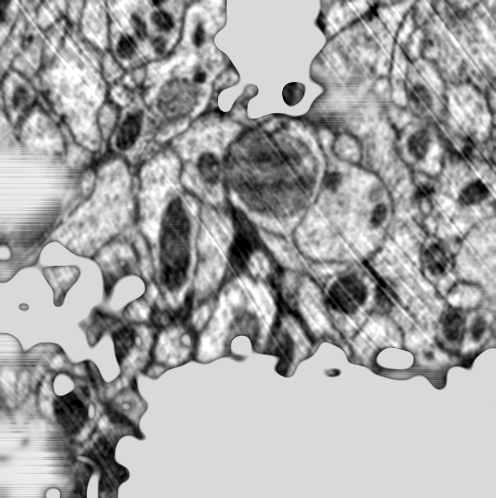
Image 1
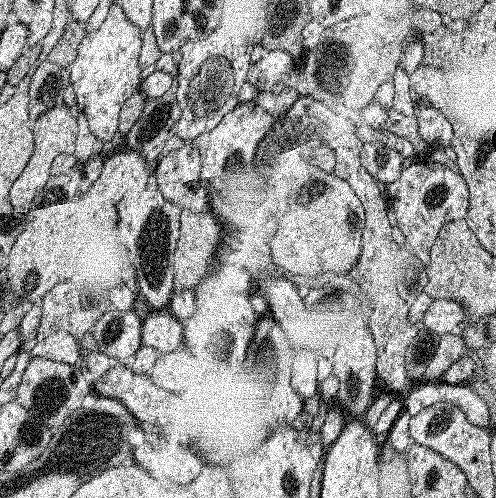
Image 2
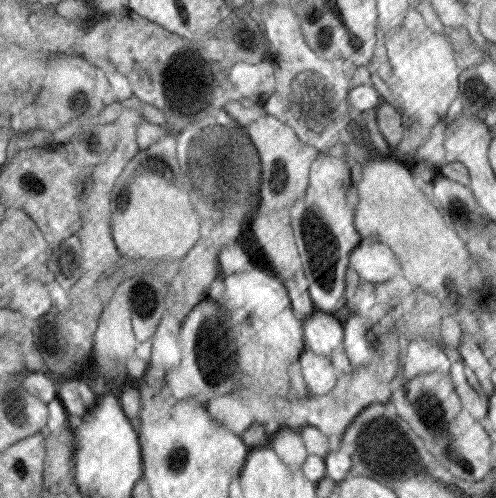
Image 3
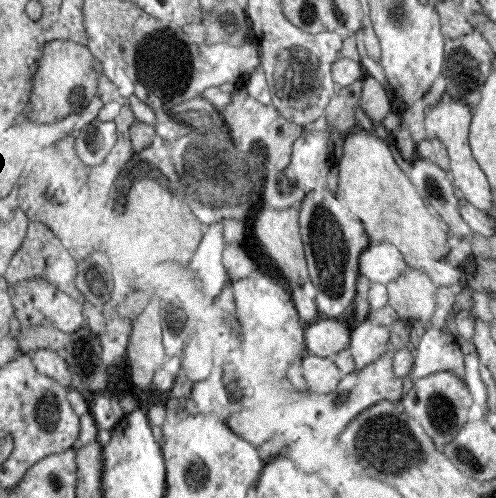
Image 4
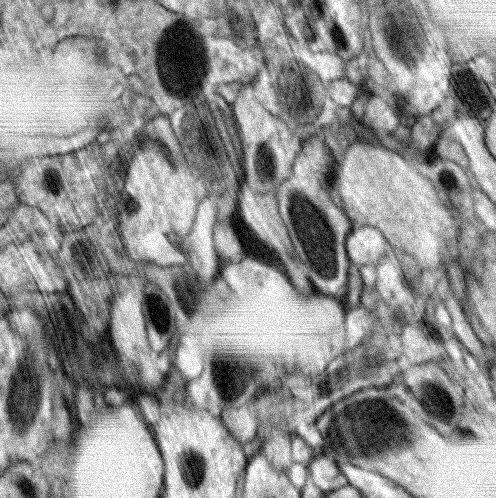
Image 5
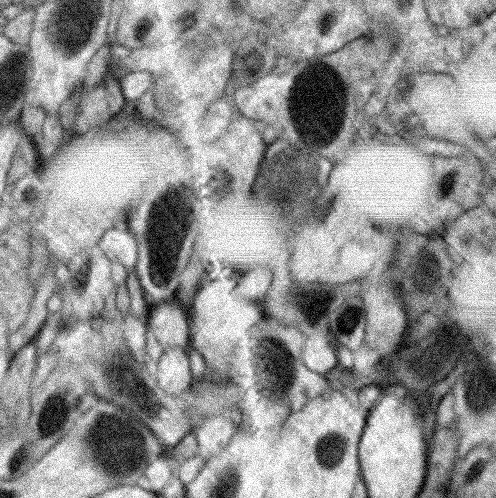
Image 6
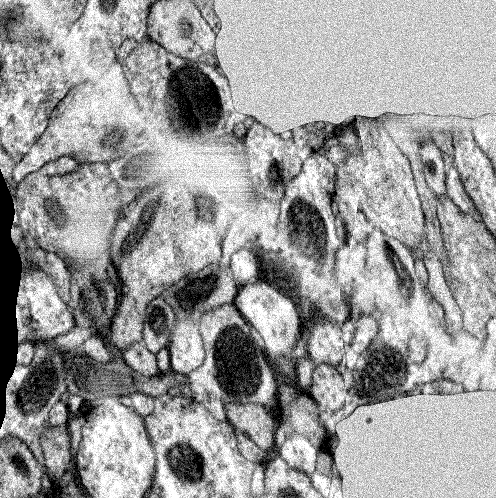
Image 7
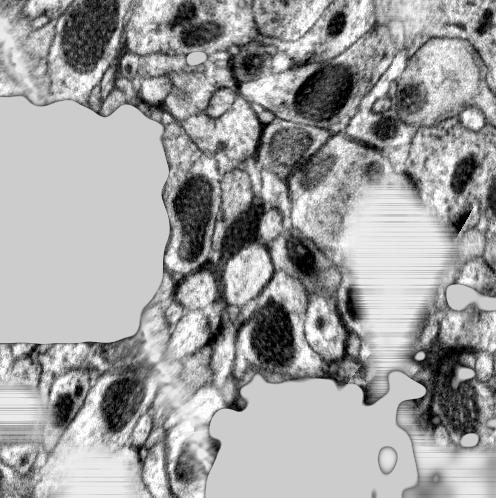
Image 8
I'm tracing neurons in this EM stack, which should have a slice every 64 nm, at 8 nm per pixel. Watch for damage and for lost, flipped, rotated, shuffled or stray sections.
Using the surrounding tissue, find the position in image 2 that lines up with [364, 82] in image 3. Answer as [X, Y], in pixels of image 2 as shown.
[161, 69]

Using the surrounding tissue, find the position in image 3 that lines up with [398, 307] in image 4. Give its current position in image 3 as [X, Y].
[386, 307]

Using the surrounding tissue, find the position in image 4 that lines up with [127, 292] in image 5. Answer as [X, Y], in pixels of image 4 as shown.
[145, 307]

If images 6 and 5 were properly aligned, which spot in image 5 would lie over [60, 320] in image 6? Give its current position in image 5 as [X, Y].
[437, 331]

